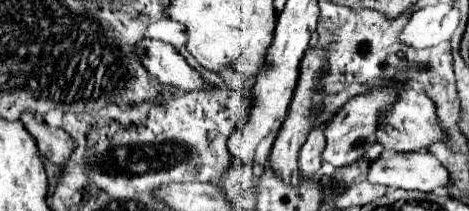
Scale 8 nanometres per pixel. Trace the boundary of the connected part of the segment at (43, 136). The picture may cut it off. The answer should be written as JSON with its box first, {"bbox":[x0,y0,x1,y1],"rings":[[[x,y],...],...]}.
{"bbox":[20,111,74,167],"rings":[[[24,111],[20,115],[20,119],[26,125],[26,129],[36,137],[42,157],[50,159],[58,167],[62,163],[66,163],[66,159],[70,157],[70,153],[74,149],[74,143],[70,141],[70,135],[64,129],[46,125],[44,121],[36,119],[36,113],[32,113],[32,111]]]}

